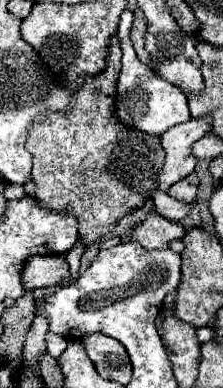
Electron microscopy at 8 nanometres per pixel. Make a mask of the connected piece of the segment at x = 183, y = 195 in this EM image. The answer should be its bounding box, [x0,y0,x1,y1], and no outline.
[167,174,199,202]

